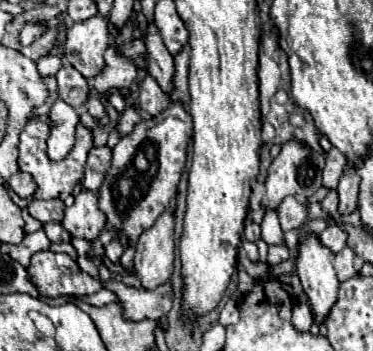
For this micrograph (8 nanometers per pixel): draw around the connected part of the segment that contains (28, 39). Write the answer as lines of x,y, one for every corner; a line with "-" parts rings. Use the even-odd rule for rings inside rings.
25,22
19,30
19,42
23,46
31,46
35,42
35,38
41,38
41,34
47,32
47,24
45,22

